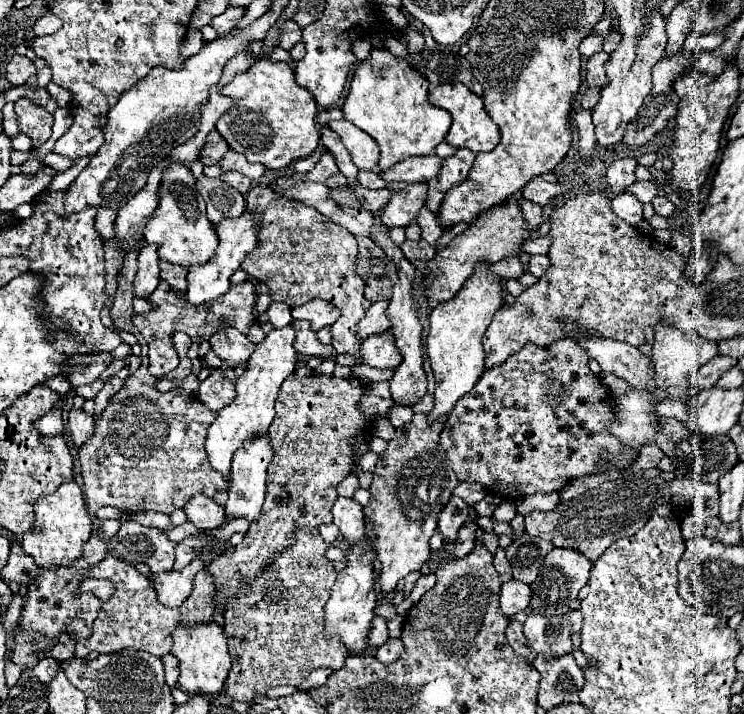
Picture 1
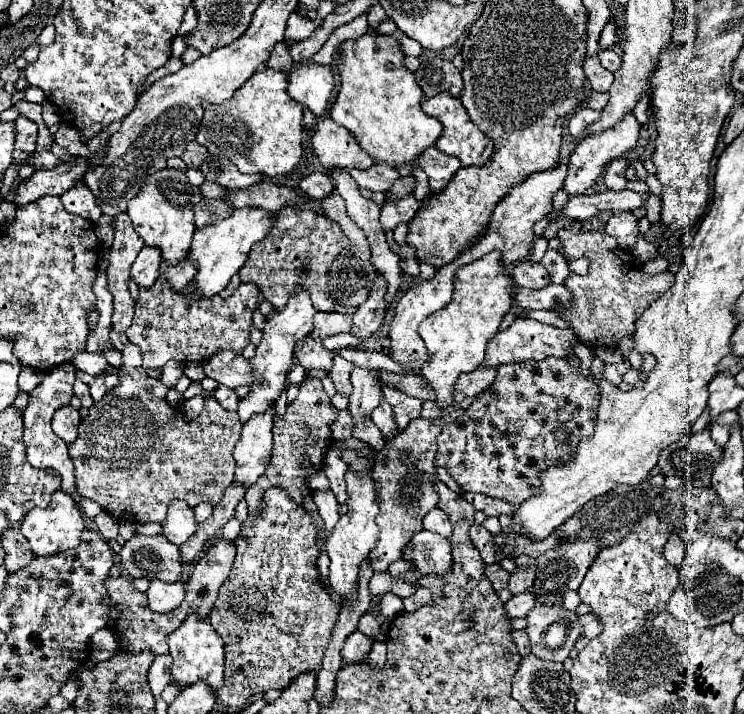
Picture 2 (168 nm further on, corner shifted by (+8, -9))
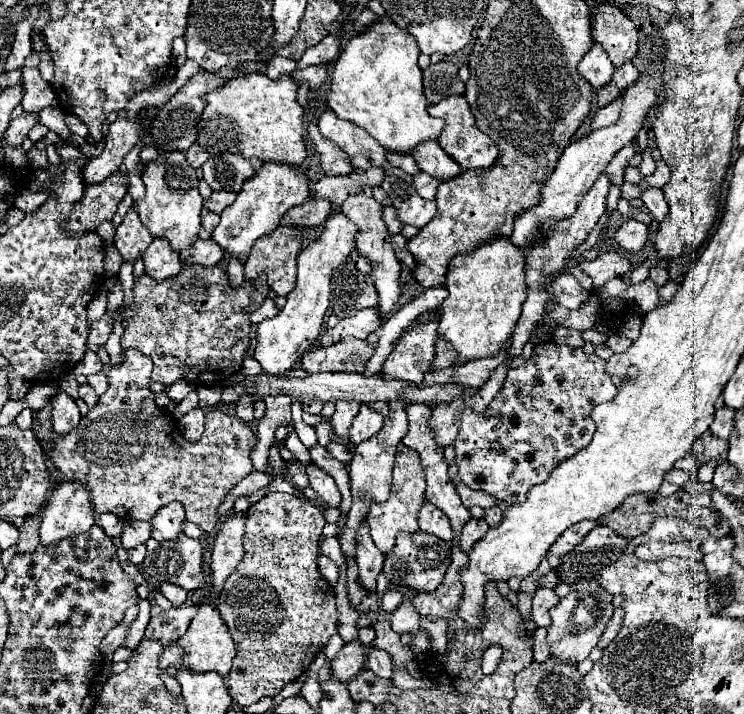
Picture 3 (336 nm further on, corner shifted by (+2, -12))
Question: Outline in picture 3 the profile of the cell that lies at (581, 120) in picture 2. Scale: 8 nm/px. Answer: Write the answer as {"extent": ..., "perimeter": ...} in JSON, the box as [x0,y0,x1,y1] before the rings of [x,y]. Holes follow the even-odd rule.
{"extent":[591,96,623,130],"perimeter":[[[619,96],[617,100],[613,100],[611,104],[607,104],[605,108],[597,110],[593,122],[591,122],[591,130],[597,130],[597,128],[603,128],[603,126],[611,126],[619,120],[619,114],[621,114],[621,106],[623,106],[623,98]]]}

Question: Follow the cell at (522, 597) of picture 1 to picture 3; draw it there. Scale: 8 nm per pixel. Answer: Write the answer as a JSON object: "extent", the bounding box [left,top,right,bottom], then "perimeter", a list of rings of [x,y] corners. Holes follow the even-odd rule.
{"extent":[533,588,559,626],"perimeter":[[[539,588],[533,596],[533,620],[537,626],[551,626],[549,610],[559,604],[559,596],[549,588]]]}

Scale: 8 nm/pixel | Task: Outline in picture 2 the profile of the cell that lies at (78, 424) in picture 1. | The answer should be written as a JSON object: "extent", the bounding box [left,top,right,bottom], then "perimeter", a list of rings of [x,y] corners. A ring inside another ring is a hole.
{"extent":[53,407,79,445],"perimeter":[[[61,407],[53,415],[53,431],[59,435],[67,445],[77,439],[77,427],[79,427],[79,411],[67,407]]]}

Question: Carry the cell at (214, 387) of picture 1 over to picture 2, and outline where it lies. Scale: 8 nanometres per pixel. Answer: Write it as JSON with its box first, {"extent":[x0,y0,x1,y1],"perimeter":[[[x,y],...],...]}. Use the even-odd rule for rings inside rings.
{"extent":[213,385,237,411],"perimeter":[[[217,385],[217,389],[213,391],[213,397],[219,401],[219,405],[227,411],[235,411],[237,409],[237,395],[233,389],[225,387],[225,385]]]}

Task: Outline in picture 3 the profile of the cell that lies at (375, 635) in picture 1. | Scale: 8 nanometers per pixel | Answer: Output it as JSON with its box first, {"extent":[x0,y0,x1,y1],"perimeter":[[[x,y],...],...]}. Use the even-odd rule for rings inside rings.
{"extent":[331,642,367,682],"perimeter":[[[361,642],[345,644],[331,662],[333,678],[339,682],[353,680],[365,668],[365,658],[367,658],[367,648]]]}

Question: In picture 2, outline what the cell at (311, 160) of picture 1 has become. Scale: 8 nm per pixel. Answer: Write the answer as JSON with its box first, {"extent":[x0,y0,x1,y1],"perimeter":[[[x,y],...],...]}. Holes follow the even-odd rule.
{"extent":[311,117,373,169],"perimeter":[[[329,117],[317,121],[317,131],[311,143],[321,165],[327,169],[369,169],[373,165],[373,159],[359,147],[353,135]]]}

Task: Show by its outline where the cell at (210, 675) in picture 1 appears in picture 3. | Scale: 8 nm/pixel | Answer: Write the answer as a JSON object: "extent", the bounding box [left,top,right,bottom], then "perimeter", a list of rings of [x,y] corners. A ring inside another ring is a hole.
{"extent":[177,604,235,676],"perimeter":[[[201,604],[195,618],[191,620],[187,632],[177,640],[179,646],[183,646],[183,666],[193,672],[217,672],[221,676],[227,676],[231,670],[231,662],[235,658],[235,644],[229,634],[229,628],[225,626],[223,618],[217,612],[217,606]]]}

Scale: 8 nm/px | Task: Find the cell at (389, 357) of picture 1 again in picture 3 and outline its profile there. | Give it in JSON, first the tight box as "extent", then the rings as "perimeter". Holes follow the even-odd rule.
{"extent":[349,406,383,444],"perimeter":[[[361,406],[357,418],[353,420],[353,426],[349,430],[349,436],[351,436],[351,442],[353,444],[361,444],[365,440],[369,440],[373,434],[379,432],[383,424],[383,416],[379,412],[375,412],[373,408],[369,406]]]}

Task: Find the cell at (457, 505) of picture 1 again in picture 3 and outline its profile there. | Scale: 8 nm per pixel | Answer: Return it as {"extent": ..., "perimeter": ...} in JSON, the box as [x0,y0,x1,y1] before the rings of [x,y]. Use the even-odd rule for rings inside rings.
{"extent":[419,500,455,542],"perimeter":[[[425,500],[419,510],[419,528],[421,528],[421,532],[435,534],[445,542],[451,542],[455,538],[447,516],[443,512],[439,512],[439,508],[435,508],[429,500]]]}

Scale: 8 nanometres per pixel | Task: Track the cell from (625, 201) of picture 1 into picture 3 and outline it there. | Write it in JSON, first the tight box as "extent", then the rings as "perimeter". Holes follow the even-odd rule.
{"extent":[615,220,647,250],"perimeter":[[[627,220],[617,232],[615,240],[623,250],[641,250],[647,242],[647,226],[637,220]]]}

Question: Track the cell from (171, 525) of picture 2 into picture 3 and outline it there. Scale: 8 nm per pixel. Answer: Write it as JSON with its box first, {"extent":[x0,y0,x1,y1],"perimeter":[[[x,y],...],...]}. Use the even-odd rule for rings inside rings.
{"extent":[151,502,185,540],"perimeter":[[[171,502],[159,508],[155,512],[155,518],[151,518],[151,538],[155,540],[175,540],[177,534],[183,530],[185,522],[185,510],[183,504]]]}

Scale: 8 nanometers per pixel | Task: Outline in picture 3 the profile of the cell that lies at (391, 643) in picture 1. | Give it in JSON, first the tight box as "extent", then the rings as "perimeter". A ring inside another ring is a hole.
{"extent":[367,648,393,678],"perimeter":[[[371,648],[367,654],[367,668],[375,672],[379,678],[391,678],[393,674],[393,660],[385,650]]]}

